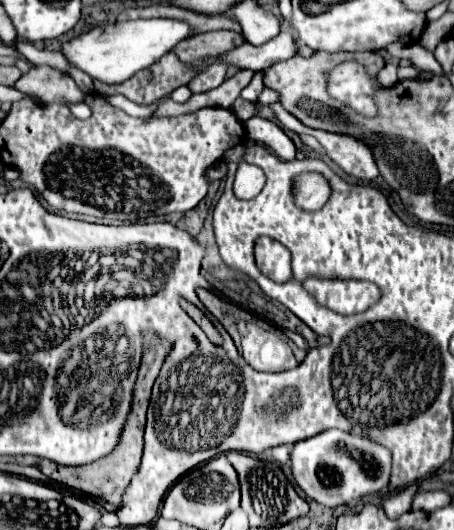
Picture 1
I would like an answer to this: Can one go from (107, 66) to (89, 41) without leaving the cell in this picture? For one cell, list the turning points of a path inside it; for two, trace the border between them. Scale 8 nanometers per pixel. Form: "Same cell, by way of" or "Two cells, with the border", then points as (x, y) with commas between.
Same cell, by way of (97, 54)

